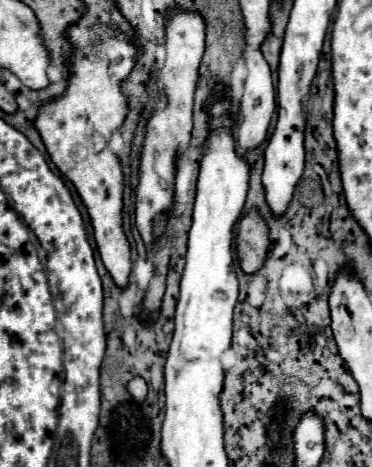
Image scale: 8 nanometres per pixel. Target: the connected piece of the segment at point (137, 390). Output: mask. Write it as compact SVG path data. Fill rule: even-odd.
M134 377L134 379L128 383L128 391L132 393L132 397L136 397L138 401L142 401L142 399L146 397L146 391L148 391L146 381L144 381L142 377Z

